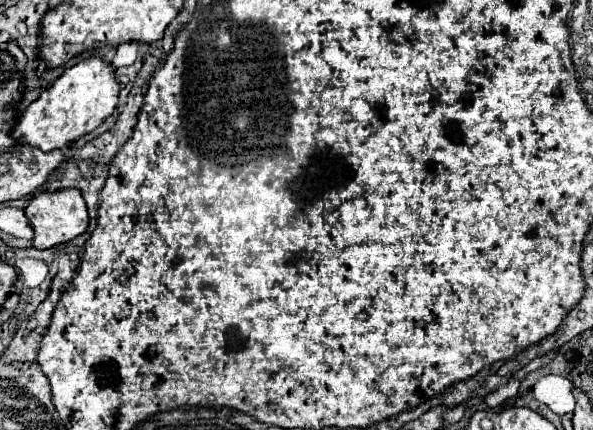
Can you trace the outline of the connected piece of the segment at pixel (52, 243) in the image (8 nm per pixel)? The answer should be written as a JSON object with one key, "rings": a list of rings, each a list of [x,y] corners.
{"rings":[[[58,189],[54,193],[38,193],[30,199],[26,207],[26,217],[34,229],[34,247],[36,249],[50,249],[62,243],[72,241],[74,237],[82,235],[88,227],[88,211],[78,189]]]}

